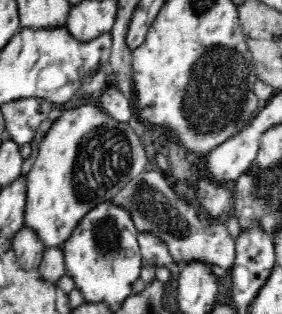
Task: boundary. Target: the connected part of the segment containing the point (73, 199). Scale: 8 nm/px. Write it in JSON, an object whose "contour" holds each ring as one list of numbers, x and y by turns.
{"contour":[[87,102,69,108,51,122,43,140,37,148,35,162,27,175,27,204,25,204,25,226,37,229,45,241,45,248,59,245,77,228,79,222,96,204,112,200,112,195,133,178,145,172,148,158,141,140,128,121,119,121,101,106]]}

